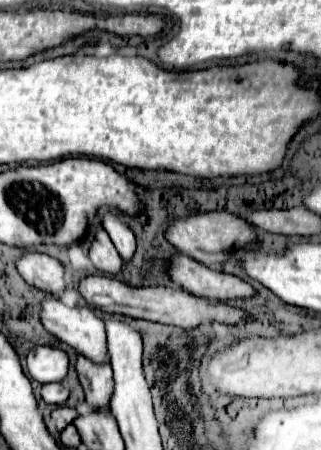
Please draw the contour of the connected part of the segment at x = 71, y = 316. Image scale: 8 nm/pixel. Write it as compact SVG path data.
M50 297L50 299L44 299L40 319L42 319L44 327L46 327L52 335L56 335L60 341L68 343L70 347L74 347L74 349L78 351L78 355L90 359L90 361L96 363L96 365L110 363L110 361L108 361L104 321L102 321L94 311L90 311L88 307L66 307L62 301Z

